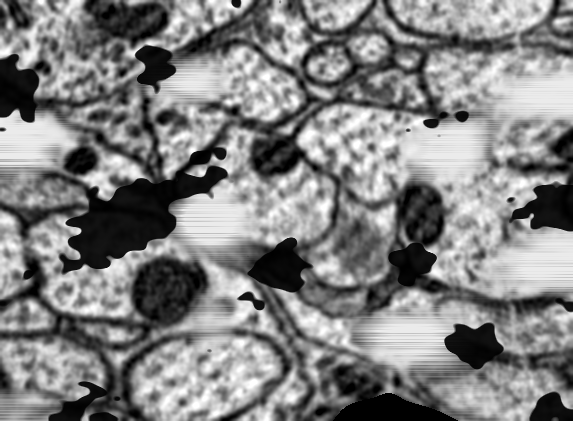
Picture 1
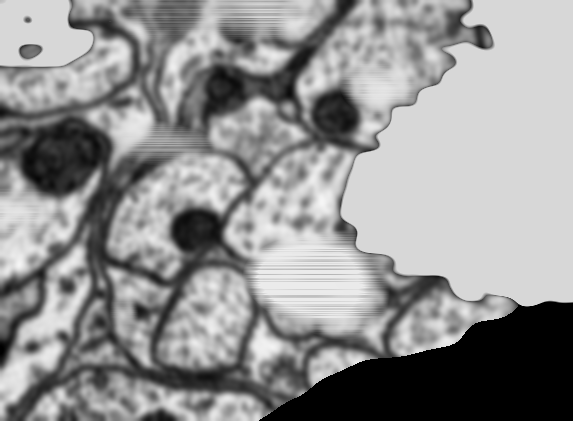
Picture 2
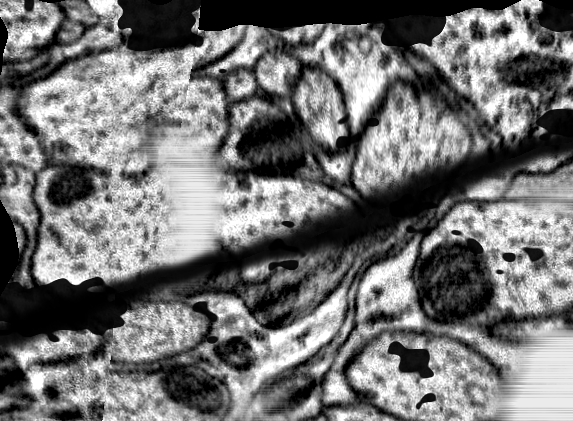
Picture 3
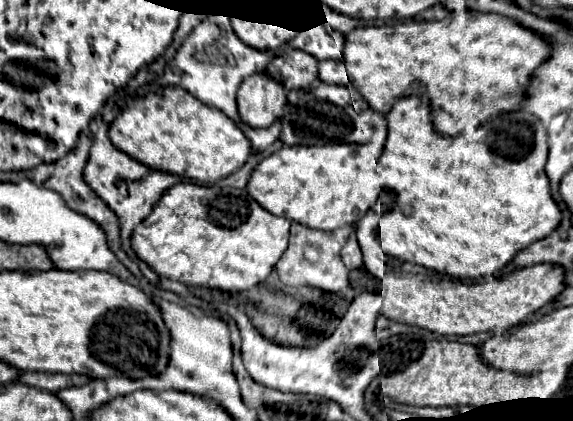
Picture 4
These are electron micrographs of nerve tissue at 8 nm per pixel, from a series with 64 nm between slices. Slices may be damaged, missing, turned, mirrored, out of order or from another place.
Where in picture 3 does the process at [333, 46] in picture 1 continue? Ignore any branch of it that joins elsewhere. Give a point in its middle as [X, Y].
[321, 107]

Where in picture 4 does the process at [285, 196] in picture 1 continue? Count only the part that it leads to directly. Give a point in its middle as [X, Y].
[209, 233]

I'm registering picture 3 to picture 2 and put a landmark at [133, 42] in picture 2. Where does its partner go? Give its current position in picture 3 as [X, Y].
[335, 376]

